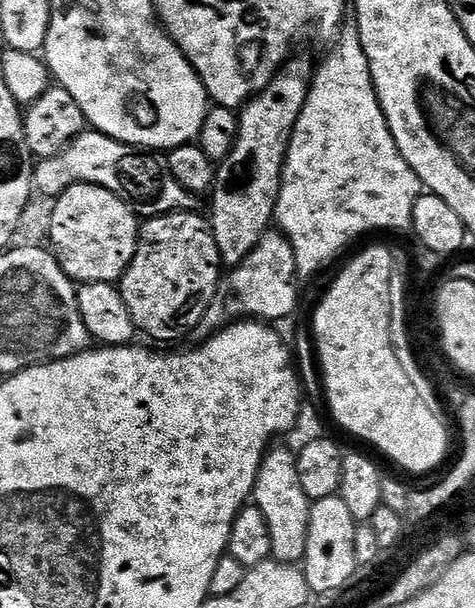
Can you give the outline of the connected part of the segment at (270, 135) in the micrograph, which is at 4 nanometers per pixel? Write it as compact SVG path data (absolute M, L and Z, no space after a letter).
M292 57L275 75L274 80L260 94L249 99L247 105L238 111L239 134L235 138L235 145L232 146L231 151L224 156L222 162L216 165L215 185L209 194L211 235L215 238L219 261L224 267L234 268L242 264L245 256L253 252L253 248L263 239L264 234L268 233L272 225L289 140L297 122L297 116L301 114L301 108L305 106L312 77L313 66L310 66L303 58Z

